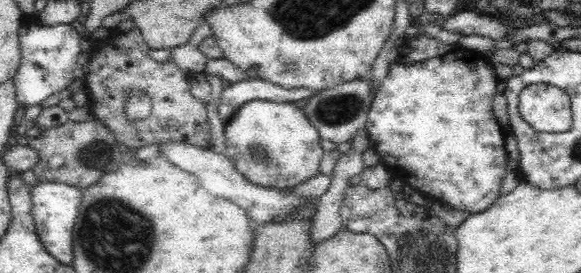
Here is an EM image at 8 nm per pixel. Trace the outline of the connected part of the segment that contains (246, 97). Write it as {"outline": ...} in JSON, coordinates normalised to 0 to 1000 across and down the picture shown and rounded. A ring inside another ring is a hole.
{"outline":[[[423,289],[410,304],[396,304],[384,326],[377,363],[375,414],[380,443],[391,447],[415,385],[437,366],[470,370],[472,377],[503,377],[540,355],[546,330],[530,322],[492,326],[463,297]]]}

